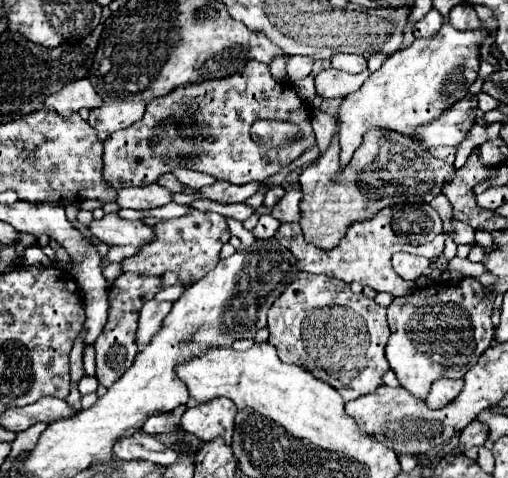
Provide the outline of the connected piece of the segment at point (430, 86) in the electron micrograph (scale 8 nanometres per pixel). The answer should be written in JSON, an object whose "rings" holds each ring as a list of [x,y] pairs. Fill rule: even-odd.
{"rings":[[[444,24],[434,38],[418,38],[418,40],[414,40],[414,44],[410,48],[404,48],[404,50],[398,50],[396,54],[392,54],[382,64],[380,70],[370,74],[370,78],[362,84],[360,90],[346,96],[338,108],[338,124],[340,124],[338,140],[340,140],[340,164],[342,164],[342,168],[348,164],[348,160],[352,158],[356,148],[362,144],[362,138],[370,128],[394,130],[394,132],[400,132],[402,136],[416,140],[416,128],[418,126],[436,120],[454,102],[466,98],[468,88],[474,84],[474,80],[478,76],[478,66],[480,66],[478,48],[488,34],[490,32],[484,32],[484,30],[460,32],[460,30],[452,30],[450,24]]]}

